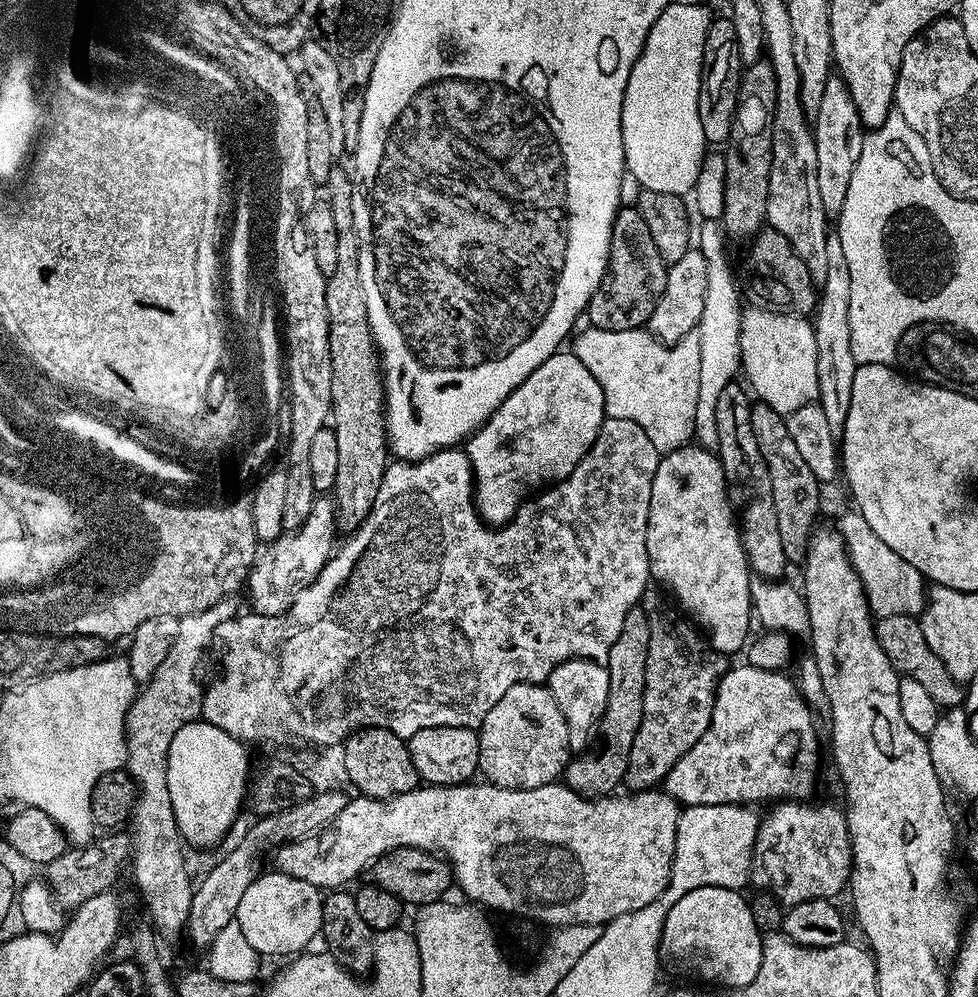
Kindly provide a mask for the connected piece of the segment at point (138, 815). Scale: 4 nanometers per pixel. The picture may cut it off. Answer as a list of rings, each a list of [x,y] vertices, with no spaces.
[[[232,598],[219,600],[200,613],[179,619],[174,646],[170,646],[154,678],[137,691],[124,723],[124,762],[128,775],[136,783],[136,801],[130,817],[130,872],[132,868],[137,886],[144,891],[151,927],[165,938],[173,938],[185,931],[194,891],[194,880],[188,877],[188,868],[184,865],[186,845],[176,829],[174,802],[170,800],[166,778],[170,742],[174,742],[174,734],[178,734],[182,726],[201,719],[204,688],[202,680],[200,684],[200,663],[204,660],[204,651],[213,647],[216,627],[237,615],[236,602]]]

